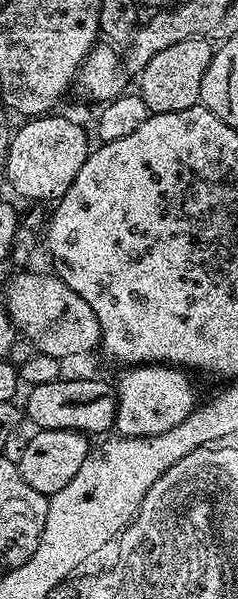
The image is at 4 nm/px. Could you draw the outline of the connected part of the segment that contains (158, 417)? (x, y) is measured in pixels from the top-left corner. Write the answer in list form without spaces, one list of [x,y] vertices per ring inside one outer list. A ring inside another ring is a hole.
[[[144,363],[131,365],[117,382],[117,417],[114,430],[125,437],[153,437],[157,433],[167,433],[173,429],[173,425],[181,425],[185,417],[194,411],[197,406],[195,399],[195,387],[191,384],[192,376],[182,367],[168,367],[166,363]]]

